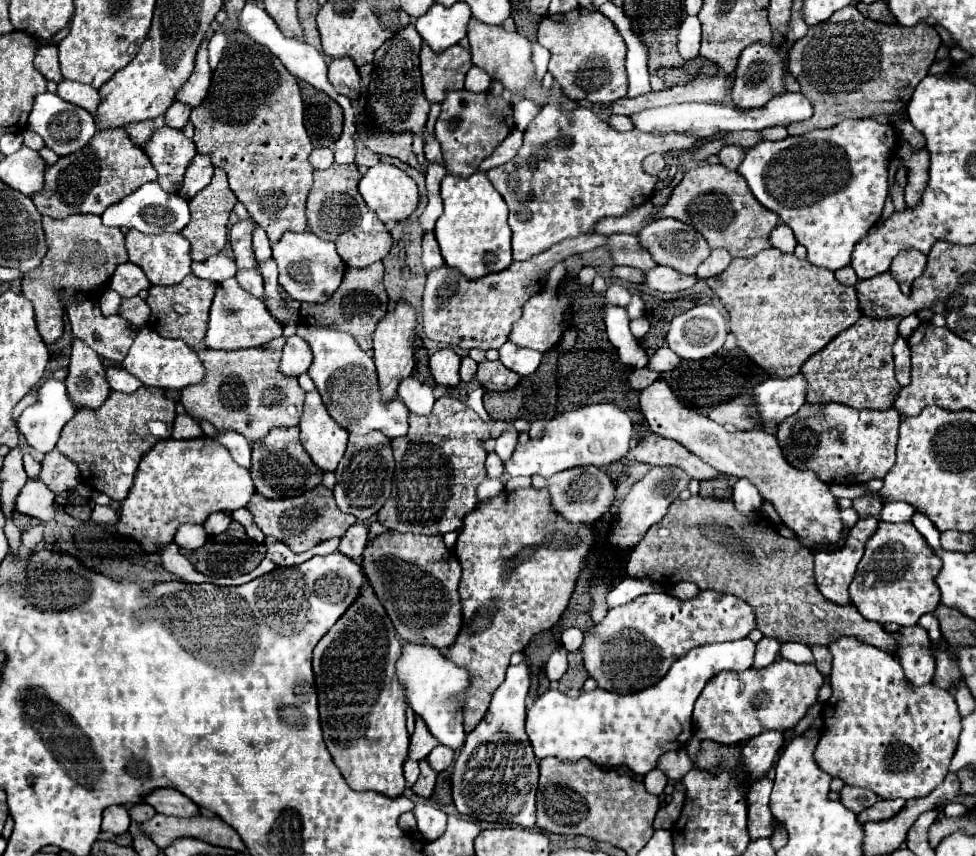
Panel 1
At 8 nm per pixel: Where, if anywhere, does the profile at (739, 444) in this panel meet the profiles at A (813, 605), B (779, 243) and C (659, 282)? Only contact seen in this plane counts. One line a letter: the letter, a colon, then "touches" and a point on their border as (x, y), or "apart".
A: touches (805, 545)
B: apart
C: apart

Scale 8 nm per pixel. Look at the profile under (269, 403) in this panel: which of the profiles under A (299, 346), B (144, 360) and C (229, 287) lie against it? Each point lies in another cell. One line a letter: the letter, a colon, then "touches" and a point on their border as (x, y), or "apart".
A: touches (281, 370)
B: touches (205, 371)
C: touches (228, 350)

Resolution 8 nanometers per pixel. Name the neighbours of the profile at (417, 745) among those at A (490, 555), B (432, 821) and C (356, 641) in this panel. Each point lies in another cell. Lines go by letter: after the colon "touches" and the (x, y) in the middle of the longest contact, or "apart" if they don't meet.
A: apart
B: apart
C: touches (408, 747)

